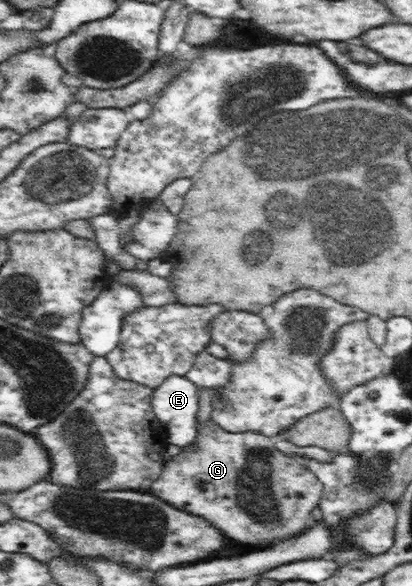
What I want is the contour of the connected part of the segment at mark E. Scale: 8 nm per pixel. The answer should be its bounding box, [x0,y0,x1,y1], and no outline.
[152,375,200,447]

